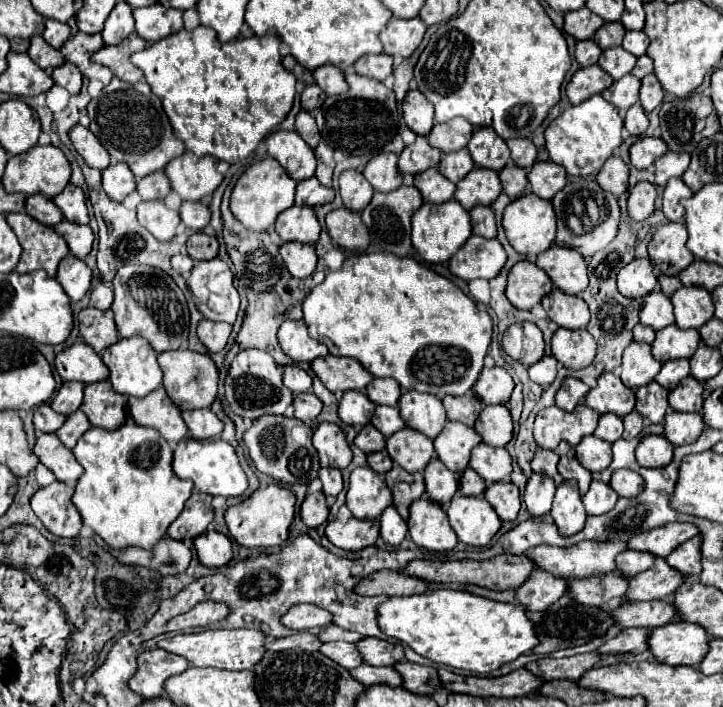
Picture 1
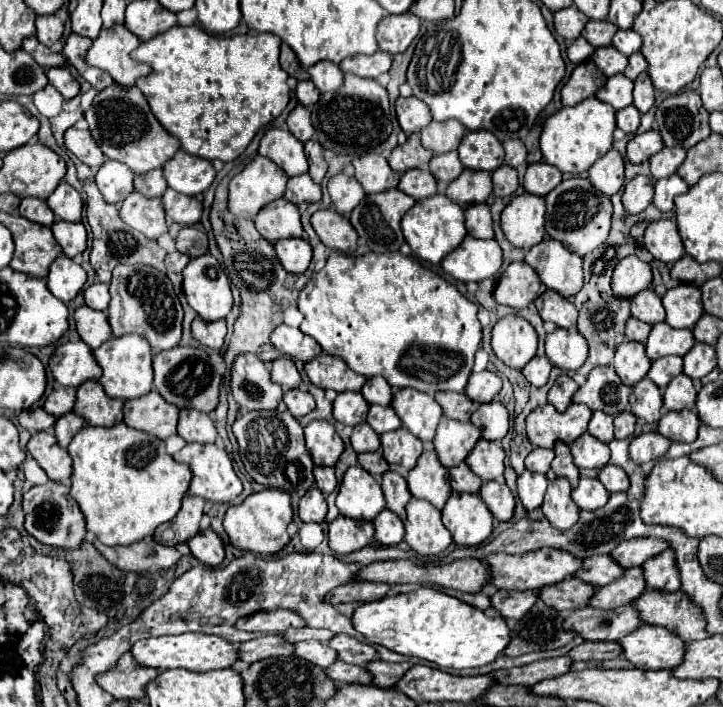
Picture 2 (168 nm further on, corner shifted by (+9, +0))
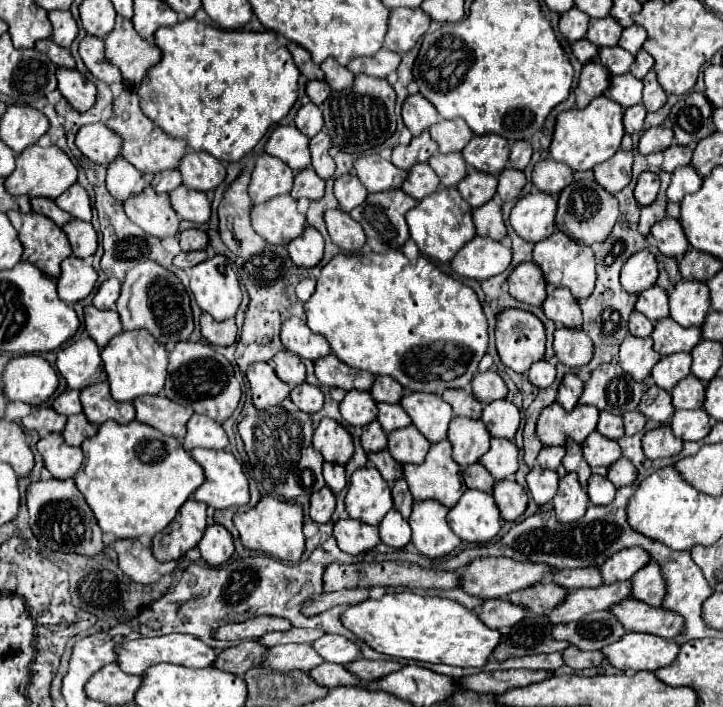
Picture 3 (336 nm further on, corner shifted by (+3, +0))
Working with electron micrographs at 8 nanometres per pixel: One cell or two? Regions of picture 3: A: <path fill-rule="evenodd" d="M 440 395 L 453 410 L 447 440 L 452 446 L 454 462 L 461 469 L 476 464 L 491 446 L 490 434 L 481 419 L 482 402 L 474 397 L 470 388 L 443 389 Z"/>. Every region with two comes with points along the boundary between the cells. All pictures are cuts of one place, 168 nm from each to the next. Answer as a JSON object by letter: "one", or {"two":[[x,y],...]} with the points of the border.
{"A":{"two":[[454,416],[459,415],[480,419]]}}

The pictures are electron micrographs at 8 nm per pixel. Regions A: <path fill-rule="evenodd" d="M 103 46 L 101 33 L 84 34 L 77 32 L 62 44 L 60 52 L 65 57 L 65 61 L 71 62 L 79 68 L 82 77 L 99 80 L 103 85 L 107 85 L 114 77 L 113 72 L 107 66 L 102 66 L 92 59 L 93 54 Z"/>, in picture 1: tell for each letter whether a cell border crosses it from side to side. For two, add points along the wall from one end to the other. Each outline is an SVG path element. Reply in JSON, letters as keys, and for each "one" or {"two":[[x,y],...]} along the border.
{"A":"one"}

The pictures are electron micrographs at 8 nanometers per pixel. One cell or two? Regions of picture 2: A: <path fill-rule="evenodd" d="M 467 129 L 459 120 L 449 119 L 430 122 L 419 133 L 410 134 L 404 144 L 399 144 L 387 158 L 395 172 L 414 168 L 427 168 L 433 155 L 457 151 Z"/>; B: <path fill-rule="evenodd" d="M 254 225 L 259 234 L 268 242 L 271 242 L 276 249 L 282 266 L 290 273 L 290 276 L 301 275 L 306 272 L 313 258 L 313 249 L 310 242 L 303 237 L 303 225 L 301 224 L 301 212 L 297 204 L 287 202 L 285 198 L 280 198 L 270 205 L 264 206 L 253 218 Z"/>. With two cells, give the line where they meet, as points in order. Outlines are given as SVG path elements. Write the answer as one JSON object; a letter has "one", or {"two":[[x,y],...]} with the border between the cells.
{"A":{"two":[[419,132],[420,142],[433,154]]},"B":{"two":[[302,237],[286,237],[278,239],[273,244]]}}

